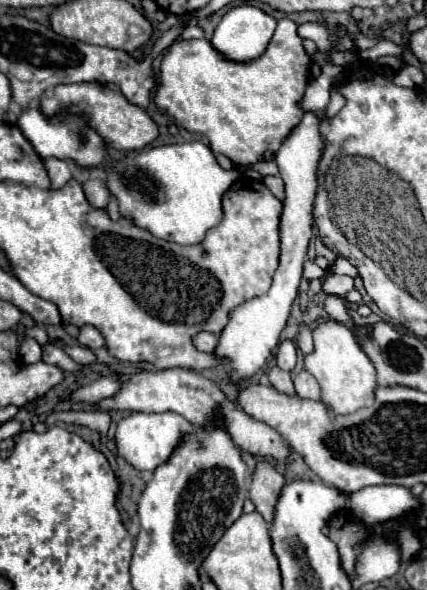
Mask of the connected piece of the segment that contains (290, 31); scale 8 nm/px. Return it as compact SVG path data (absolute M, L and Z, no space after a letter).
M290 19L278 21L266 53L250 63L232 63L224 59L206 39L174 41L160 65L160 85L154 101L160 111L174 117L178 125L204 135L214 153L226 155L236 167L248 167L258 161L272 161L280 145L298 127L304 115L300 103L310 81L310 67L312 59L304 49L304 39L298 35L298 25Z

